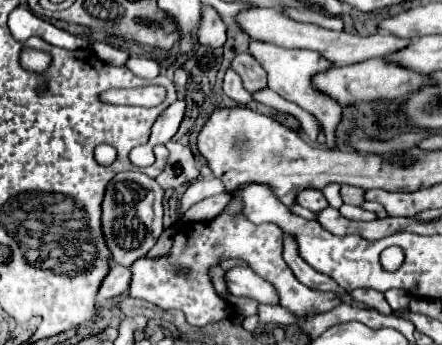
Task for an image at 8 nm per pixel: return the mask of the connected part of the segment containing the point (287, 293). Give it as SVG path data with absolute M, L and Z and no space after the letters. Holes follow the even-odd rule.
M231 201L215 219L211 221L199 221L199 223L183 223L175 237L173 247L163 257L141 257L131 265L131 289L129 295L135 299L143 299L149 303L155 303L159 309L181 309L185 313L187 323L205 327L209 323L217 323L221 319L231 319L235 311L229 307L229 303L221 303L221 297L217 295L215 287L211 285L209 271L211 267L219 265L223 259L227 259L227 251L231 257L241 257L249 263L249 267L273 283L273 287L279 291L279 297L285 301L285 309L297 315L299 319L331 311L341 303L339 295L329 291L315 291L305 287L297 281L293 271L287 267L287 263L281 257L281 243L283 231L273 225L255 225L251 223L241 211L235 201ZM227 209L231 209L231 219L227 219Z

